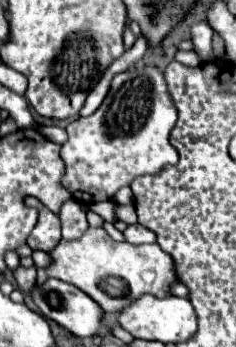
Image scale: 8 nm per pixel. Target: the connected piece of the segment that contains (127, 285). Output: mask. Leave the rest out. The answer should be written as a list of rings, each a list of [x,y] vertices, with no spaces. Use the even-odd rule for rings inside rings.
[[[88,227],[88,231],[78,239],[60,239],[60,243],[50,251],[50,265],[38,269],[38,283],[48,277],[66,281],[82,289],[92,297],[104,311],[122,311],[130,301],[150,293],[154,297],[170,295],[170,285],[176,283],[174,263],[168,253],[164,253],[156,243],[152,245],[132,245],[128,241],[116,243],[110,235],[98,227]]]

